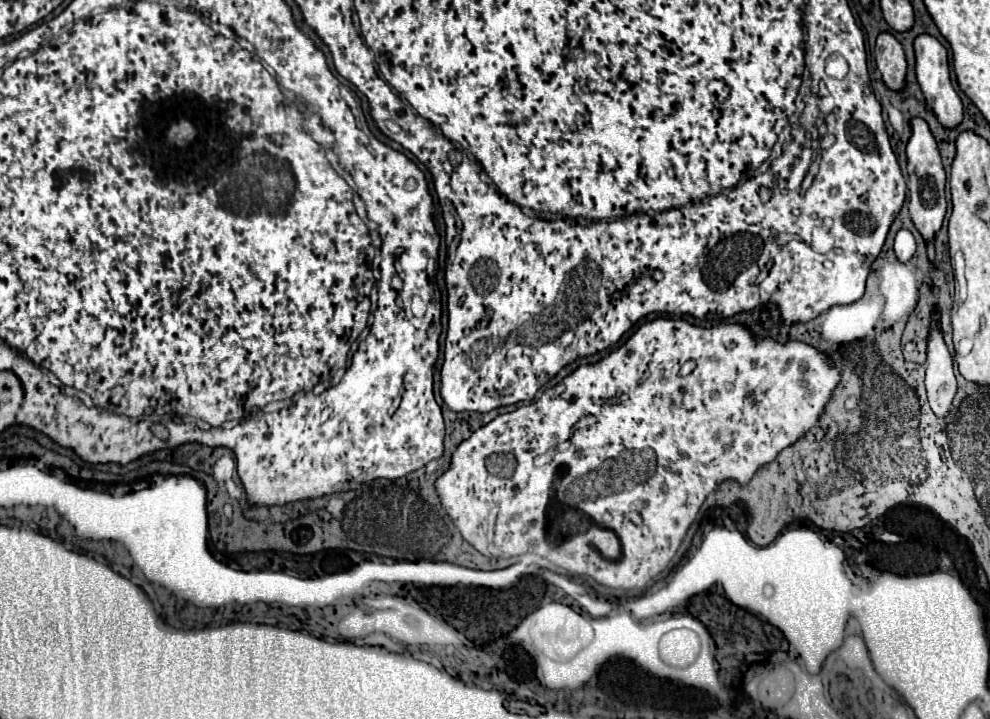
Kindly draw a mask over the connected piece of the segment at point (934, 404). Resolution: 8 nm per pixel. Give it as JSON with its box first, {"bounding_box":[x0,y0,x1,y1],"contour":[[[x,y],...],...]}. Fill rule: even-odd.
{"bounding_box":[926,308,956,418],"contour":[[[936,308],[932,310],[930,320],[926,346],[926,390],[930,408],[936,416],[944,418],[950,412],[950,404],[956,394],[956,376],[952,370],[952,356],[940,328],[940,312]]]}

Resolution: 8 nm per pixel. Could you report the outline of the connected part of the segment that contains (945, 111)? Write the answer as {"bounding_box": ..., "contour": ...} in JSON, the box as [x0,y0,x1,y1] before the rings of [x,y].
{"bounding_box":[914,34,962,126],"contour":[[[920,34],[914,38],[914,54],[916,54],[916,78],[918,84],[924,92],[926,104],[932,106],[932,110],[936,112],[938,120],[944,126],[958,126],[962,122],[962,102],[952,86],[950,80],[950,68],[948,68],[948,52],[946,48],[930,34]]]}

